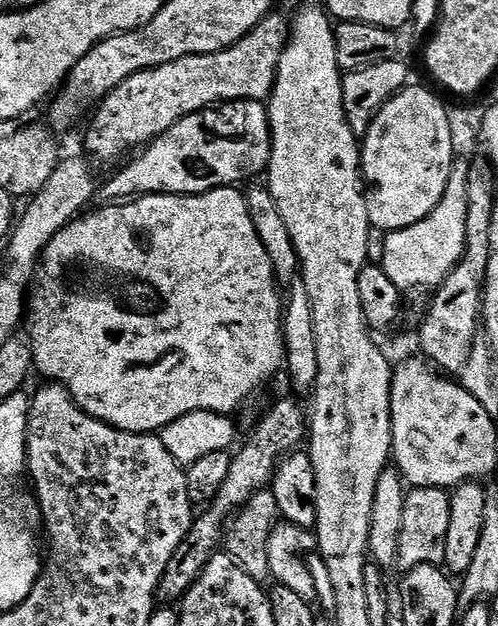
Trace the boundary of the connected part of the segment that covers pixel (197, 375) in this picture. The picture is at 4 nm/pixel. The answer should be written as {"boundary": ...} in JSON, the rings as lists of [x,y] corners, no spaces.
{"boundary":[[[221,186],[203,194],[144,194],[133,200],[123,201],[121,204],[106,204],[101,208],[103,210],[91,209],[89,212],[83,213],[75,218],[73,222],[69,222],[63,230],[56,232],[56,236],[52,236],[52,240],[43,248],[41,257],[38,259],[38,264],[34,271],[34,279],[28,287],[28,320],[30,316],[30,338],[28,337],[28,345],[33,369],[37,373],[39,370],[46,377],[43,379],[63,386],[72,396],[74,403],[88,417],[100,420],[109,426],[115,426],[118,430],[127,430],[133,434],[161,432],[165,426],[172,424],[172,420],[180,420],[180,416],[188,416],[192,412],[200,412],[201,410],[207,410],[213,414],[233,415],[235,413],[233,410],[240,409],[278,369],[280,371],[283,369],[286,356],[286,345],[282,343],[284,298],[281,293],[278,295],[279,279],[274,273],[272,262],[268,260],[268,252],[264,252],[264,244],[260,244],[260,236],[256,236],[256,228],[252,224],[252,216],[248,216],[248,204],[246,203],[245,193],[233,186]]]}

